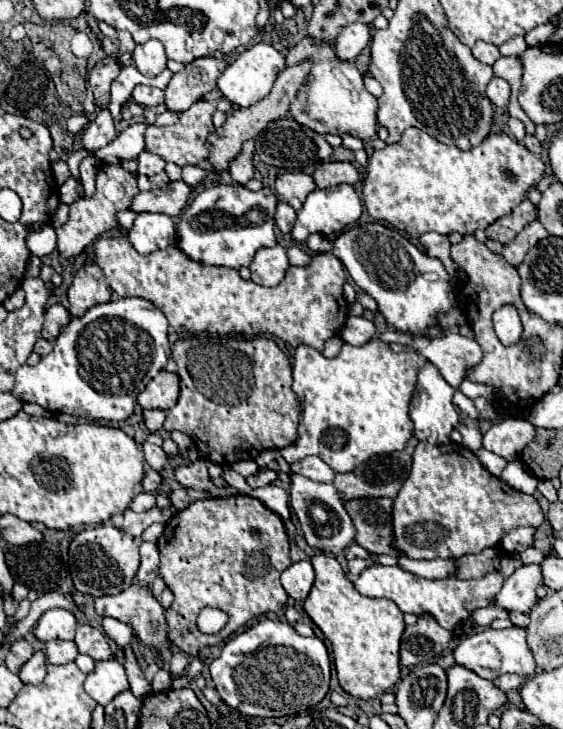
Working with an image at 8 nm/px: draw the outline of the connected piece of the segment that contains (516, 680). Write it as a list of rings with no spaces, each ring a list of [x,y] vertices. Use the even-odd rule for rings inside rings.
[[[504,674],[504,676],[498,676],[498,678],[494,680],[494,684],[496,684],[500,690],[510,692],[510,690],[514,690],[514,688],[520,688],[520,686],[524,684],[524,680],[526,680],[526,676],[520,676],[520,674]]]

